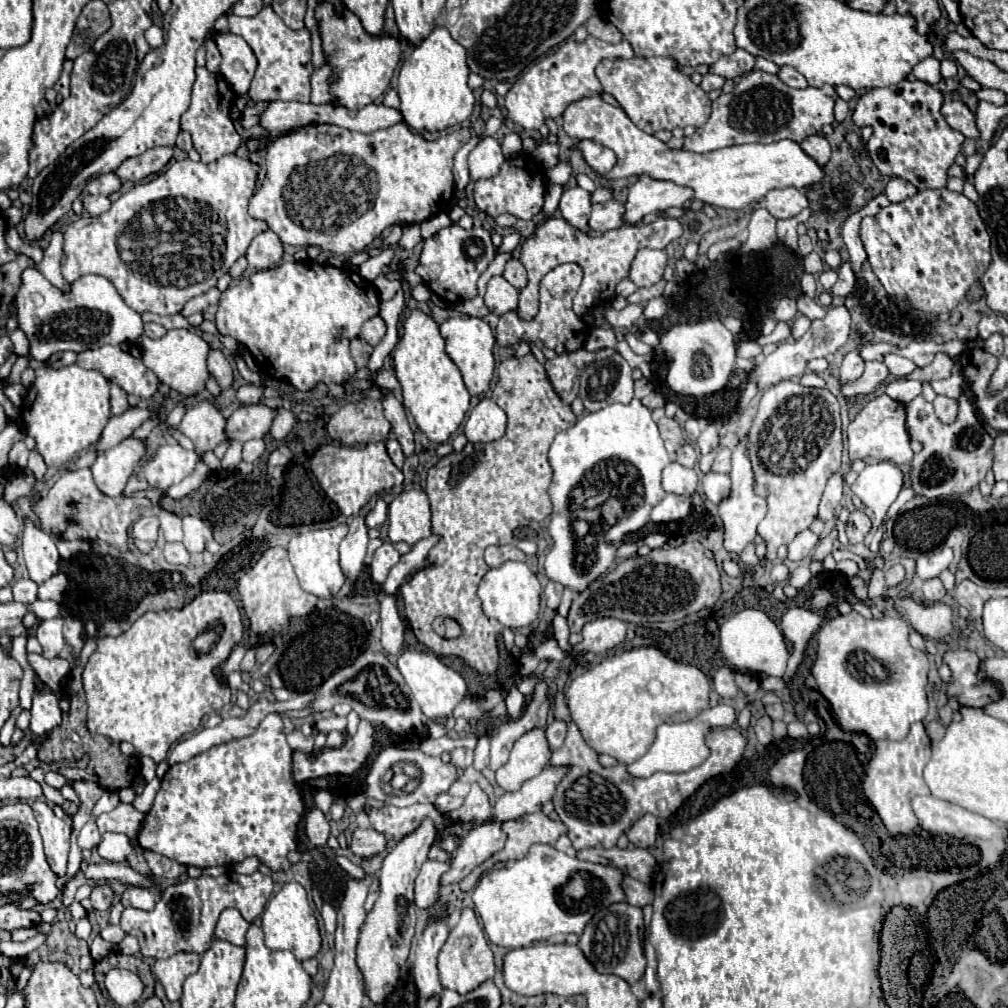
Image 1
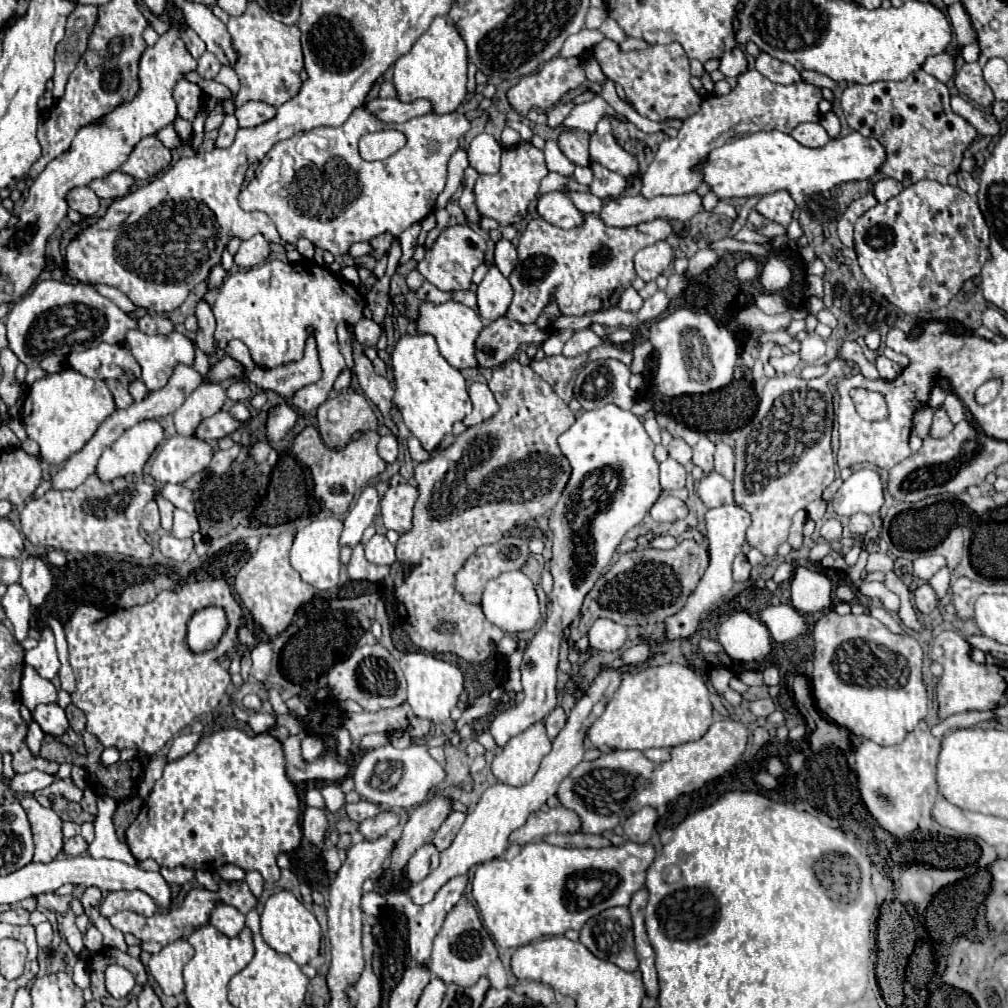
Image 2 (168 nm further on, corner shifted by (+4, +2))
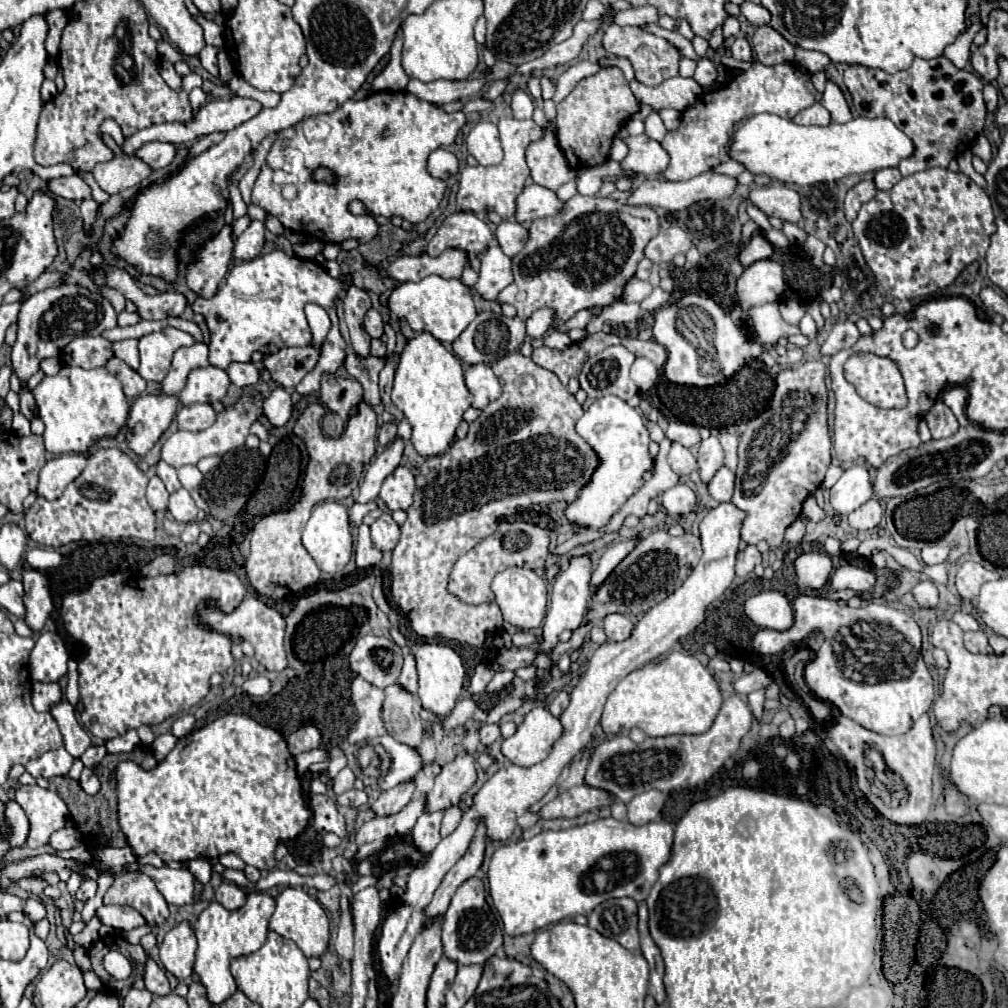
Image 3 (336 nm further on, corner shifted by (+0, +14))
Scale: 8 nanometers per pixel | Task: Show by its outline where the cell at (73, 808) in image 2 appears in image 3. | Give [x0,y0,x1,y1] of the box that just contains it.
[49,748,157,848]

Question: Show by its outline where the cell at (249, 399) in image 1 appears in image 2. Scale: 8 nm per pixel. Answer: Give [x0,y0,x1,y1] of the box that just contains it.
[227,382,253,402]

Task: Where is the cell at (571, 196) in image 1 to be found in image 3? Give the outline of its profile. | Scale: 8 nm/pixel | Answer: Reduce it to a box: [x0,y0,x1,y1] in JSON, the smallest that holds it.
[517,184,563,224]

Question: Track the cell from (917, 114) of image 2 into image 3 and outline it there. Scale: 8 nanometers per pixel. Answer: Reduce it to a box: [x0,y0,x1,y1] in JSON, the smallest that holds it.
[843,56,987,176]

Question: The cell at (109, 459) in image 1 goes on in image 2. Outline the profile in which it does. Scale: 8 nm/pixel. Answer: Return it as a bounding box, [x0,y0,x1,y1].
[97,420,163,482]

